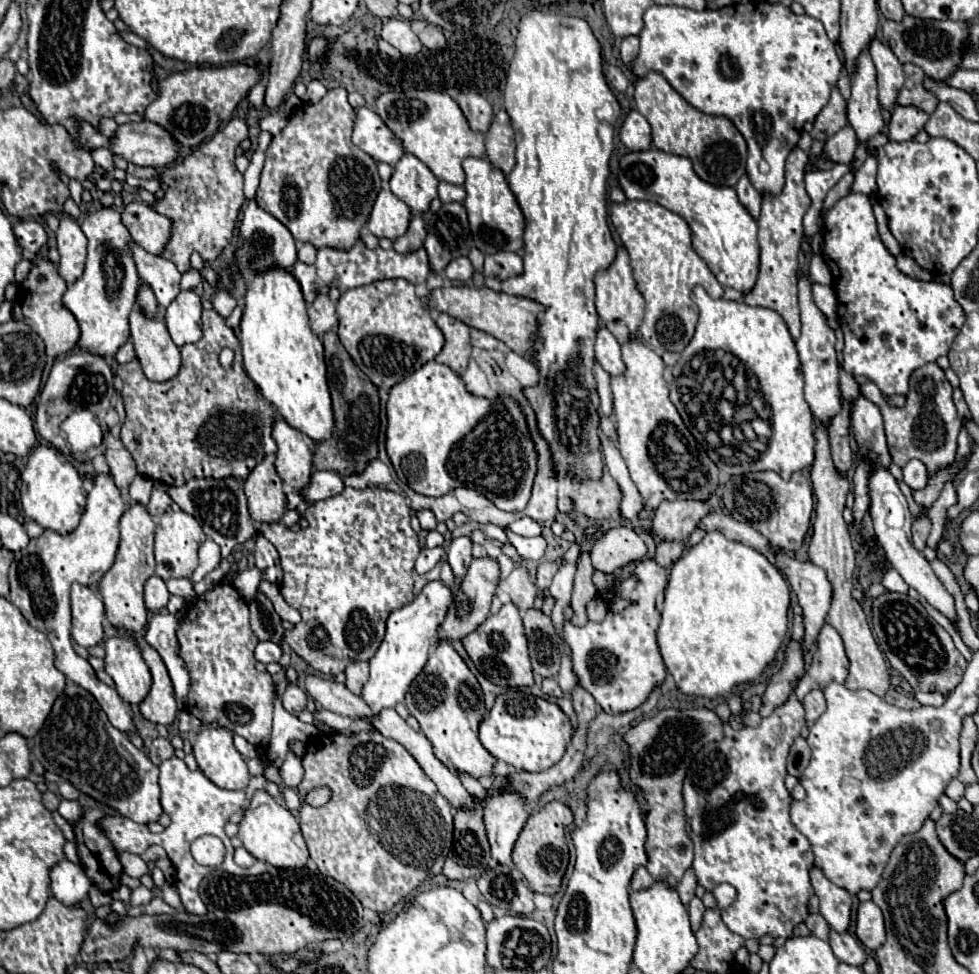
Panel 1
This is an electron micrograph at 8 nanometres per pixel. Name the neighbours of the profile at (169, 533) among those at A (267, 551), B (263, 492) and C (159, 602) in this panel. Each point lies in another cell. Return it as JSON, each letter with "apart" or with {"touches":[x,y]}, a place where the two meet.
{"A":"apart","B":"apart","C":{"touches":[160,577]}}

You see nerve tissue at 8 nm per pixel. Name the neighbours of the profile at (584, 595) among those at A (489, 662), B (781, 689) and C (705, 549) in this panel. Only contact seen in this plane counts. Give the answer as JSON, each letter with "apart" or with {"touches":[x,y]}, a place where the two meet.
{"A":"apart","B":"apart","C":"apart"}

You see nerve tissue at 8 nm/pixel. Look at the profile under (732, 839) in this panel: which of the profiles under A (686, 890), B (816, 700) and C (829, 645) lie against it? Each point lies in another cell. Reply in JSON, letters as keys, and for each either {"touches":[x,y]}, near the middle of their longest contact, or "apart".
{"A":{"touches":[694,875]},"B":{"touches":[804,713]},"C":{"touches":[797,697]}}

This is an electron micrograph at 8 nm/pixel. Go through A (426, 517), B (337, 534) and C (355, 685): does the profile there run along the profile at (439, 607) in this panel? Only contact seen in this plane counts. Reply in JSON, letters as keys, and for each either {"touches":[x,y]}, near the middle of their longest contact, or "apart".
{"A":"apart","B":{"touches":[385,627]},"C":{"touches":[366,679]}}

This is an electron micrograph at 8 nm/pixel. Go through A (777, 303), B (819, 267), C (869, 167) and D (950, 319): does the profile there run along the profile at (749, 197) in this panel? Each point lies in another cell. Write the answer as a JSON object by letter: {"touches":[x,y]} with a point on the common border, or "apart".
{"A":{"touches":[760,206]},"B":"apart","C":"apart","D":"apart"}

